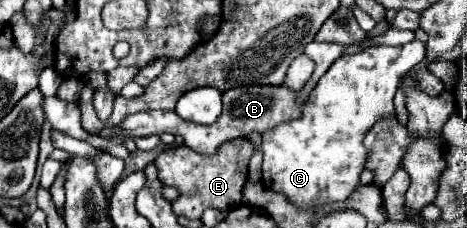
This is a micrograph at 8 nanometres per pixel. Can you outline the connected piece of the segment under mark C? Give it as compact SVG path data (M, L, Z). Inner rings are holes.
M413 40L403 46L373 46L353 56L337 58L331 68L319 78L309 100L301 108L301 116L279 124L263 132L261 149L263 152L263 178L265 186L273 192L285 194L285 198L299 208L315 208L331 202L345 202L353 190L359 186L359 176L365 170L367 148L363 146L365 134L381 118L395 118L393 96L397 92L399 78L407 74L425 58L425 44Z

